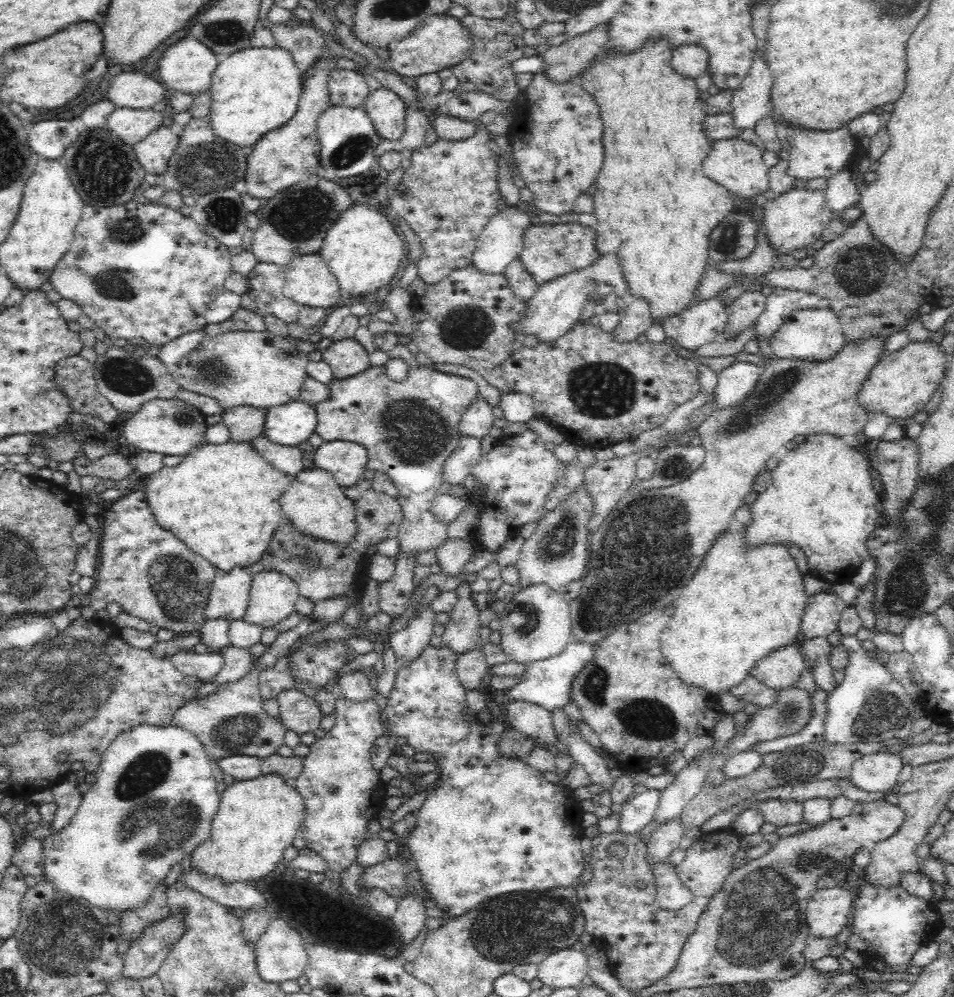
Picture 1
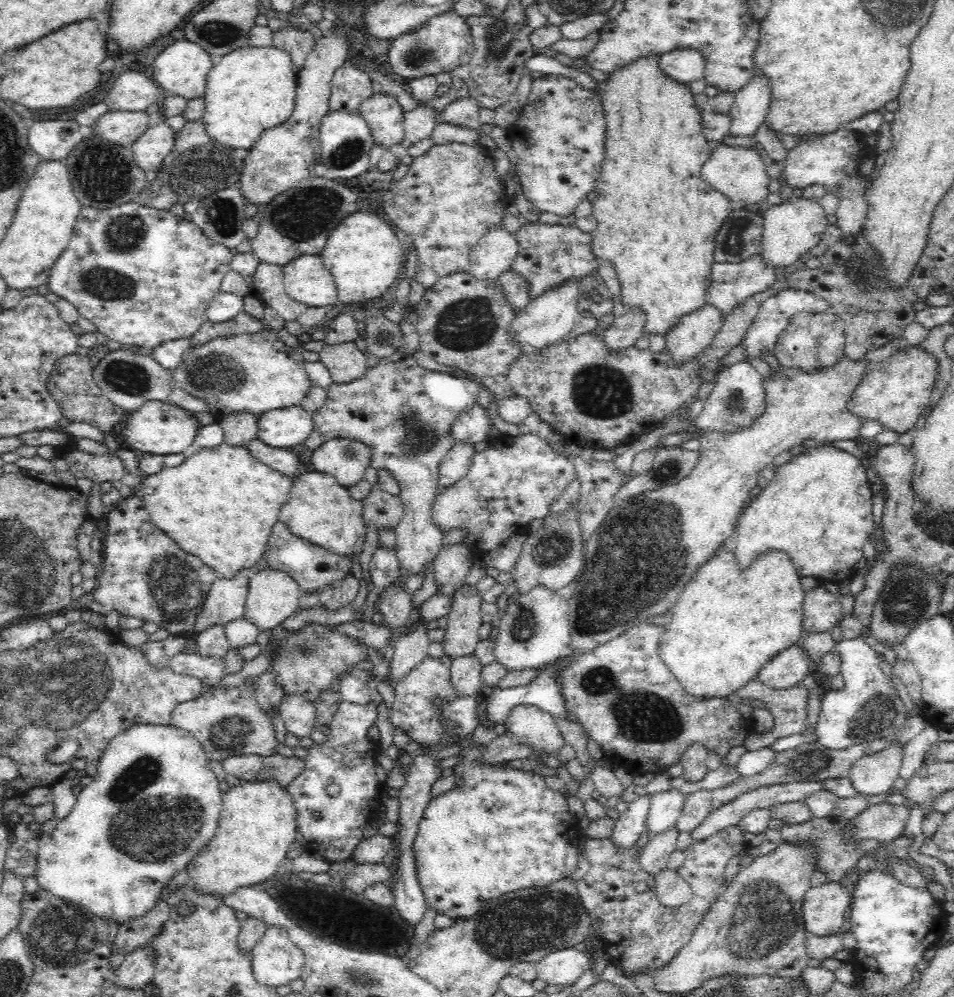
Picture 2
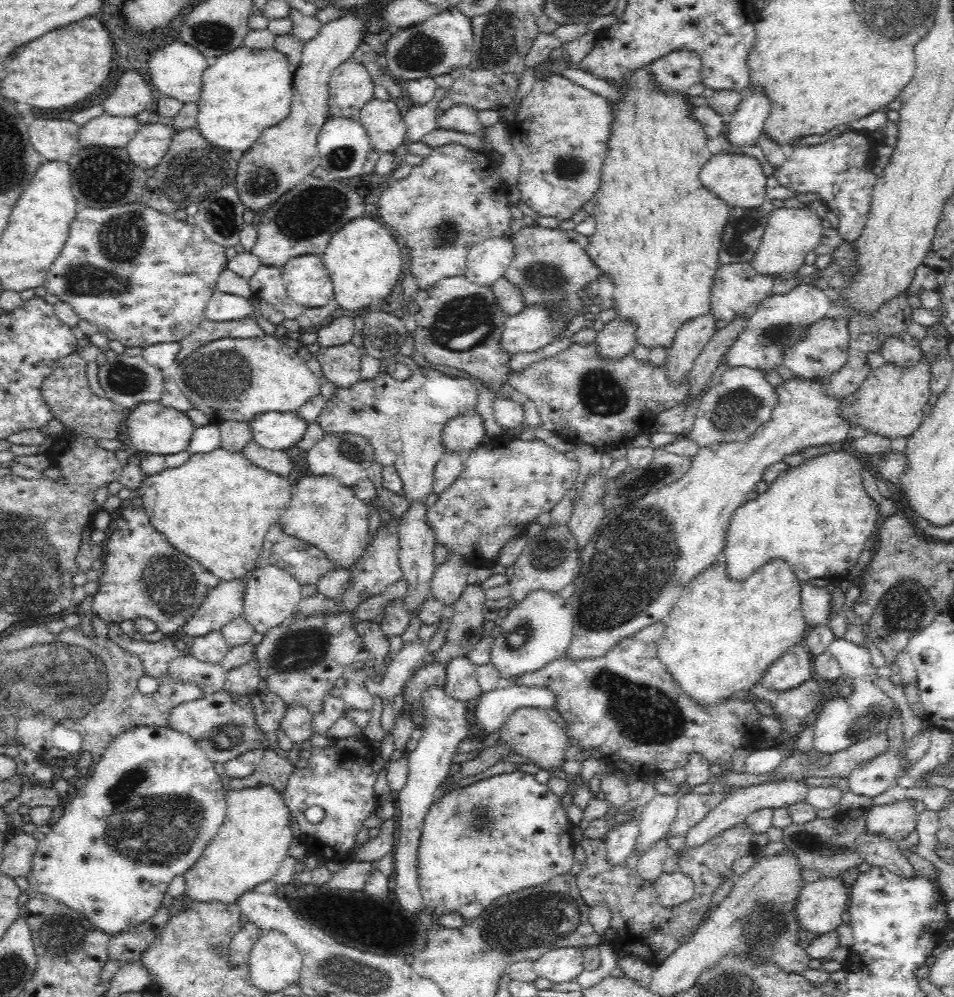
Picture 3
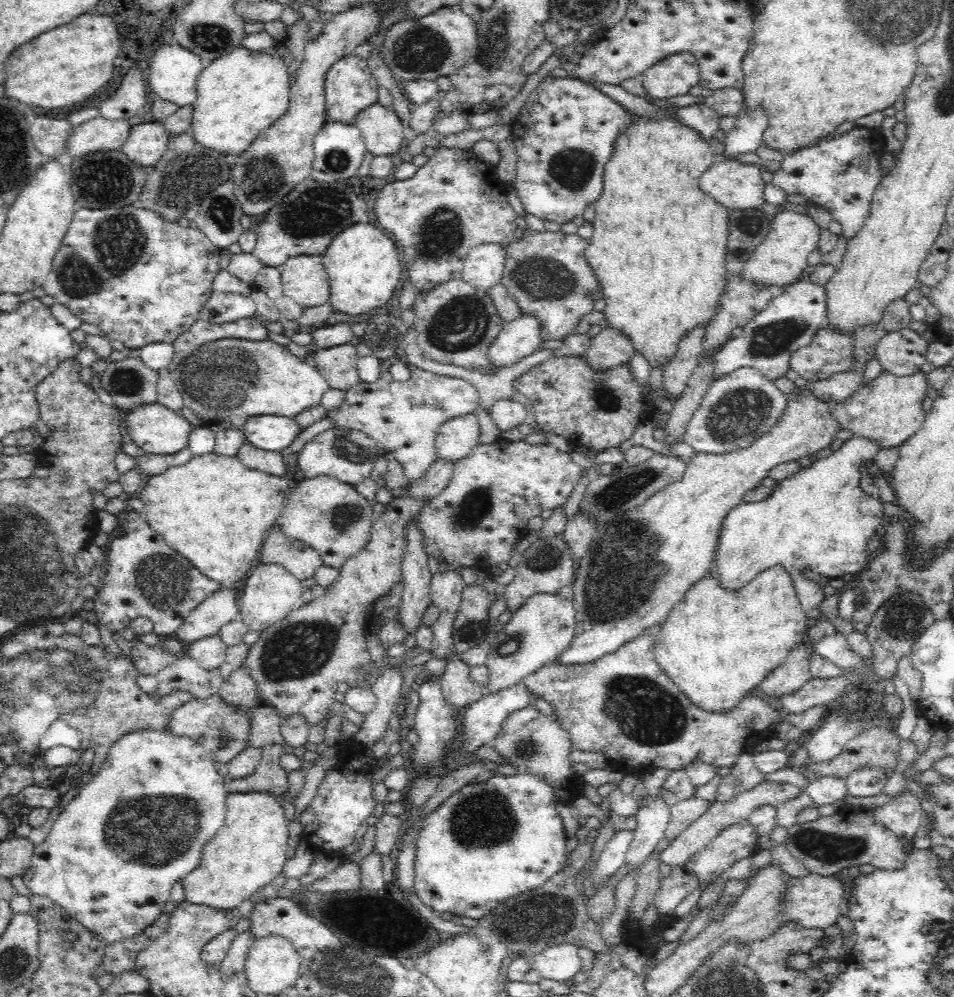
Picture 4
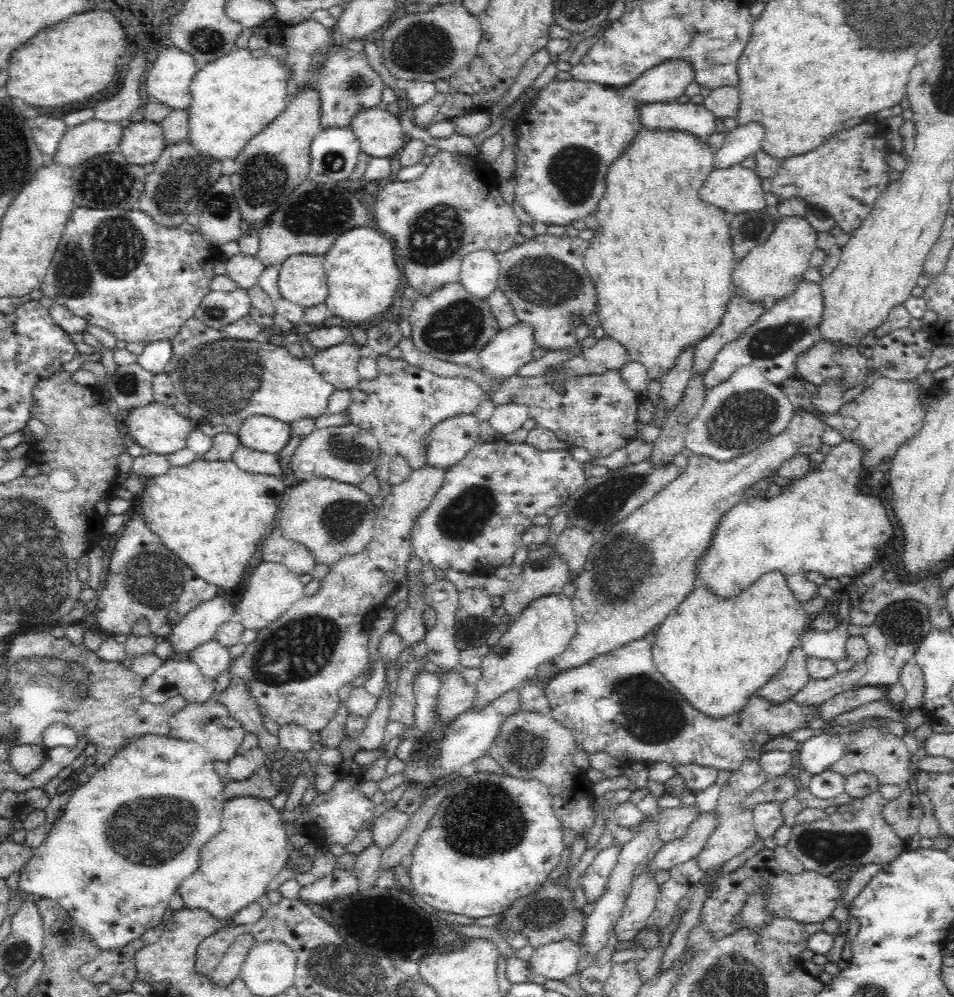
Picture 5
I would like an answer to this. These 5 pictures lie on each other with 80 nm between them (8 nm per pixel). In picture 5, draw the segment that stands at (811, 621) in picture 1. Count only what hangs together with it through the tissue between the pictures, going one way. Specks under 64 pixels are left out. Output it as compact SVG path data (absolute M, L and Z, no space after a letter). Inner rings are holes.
M843 440L830 449L818 468L806 472L800 478L790 479L790 484L782 486L781 492L775 497L758 497L760 492L768 488L768 477L747 489L743 500L725 512L717 524L714 540L700 562L696 586L708 587L714 594L728 599L748 589L760 576L780 571L788 580L788 587L795 598L804 605L820 596L819 587L806 578L807 572L851 578L866 572L875 563L879 547L893 537L893 529L880 499L868 491L857 491L864 477L865 453L867 450L864 444Z

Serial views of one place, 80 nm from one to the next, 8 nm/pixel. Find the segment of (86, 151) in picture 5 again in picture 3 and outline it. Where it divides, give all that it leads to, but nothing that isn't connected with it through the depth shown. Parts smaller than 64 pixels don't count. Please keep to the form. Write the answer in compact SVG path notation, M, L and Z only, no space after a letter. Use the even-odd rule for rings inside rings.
M101 114L80 130L79 146L110 146L124 148L144 128L136 116L110 116Z

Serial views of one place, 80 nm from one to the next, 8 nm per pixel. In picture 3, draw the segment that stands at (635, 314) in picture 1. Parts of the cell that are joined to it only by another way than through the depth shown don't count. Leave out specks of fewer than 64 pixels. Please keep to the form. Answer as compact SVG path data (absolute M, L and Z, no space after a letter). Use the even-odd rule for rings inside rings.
M615 318L598 331L596 336L597 352L605 358L620 358L636 347L635 322L627 318Z

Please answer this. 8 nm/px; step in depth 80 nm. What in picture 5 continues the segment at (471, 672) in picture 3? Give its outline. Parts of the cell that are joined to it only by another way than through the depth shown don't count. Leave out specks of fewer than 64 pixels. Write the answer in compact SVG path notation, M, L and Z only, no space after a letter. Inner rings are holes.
M458 664L449 672L442 672L441 688L436 706L439 722L450 724L457 715L471 708L476 698L476 686L464 681L464 666Z

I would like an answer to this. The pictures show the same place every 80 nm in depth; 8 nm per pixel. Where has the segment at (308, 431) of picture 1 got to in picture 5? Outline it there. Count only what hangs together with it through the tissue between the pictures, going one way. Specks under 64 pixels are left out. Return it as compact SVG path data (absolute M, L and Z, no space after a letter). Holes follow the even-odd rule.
M249 416L237 432L242 445L260 452L280 454L288 444L292 423L272 416Z

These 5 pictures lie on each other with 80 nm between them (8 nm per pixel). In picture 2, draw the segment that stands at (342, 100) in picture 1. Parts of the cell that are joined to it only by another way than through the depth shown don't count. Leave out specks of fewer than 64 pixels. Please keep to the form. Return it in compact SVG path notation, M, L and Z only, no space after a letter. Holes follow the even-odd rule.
M343 65L333 75L329 110L354 112L372 94L369 75L358 68Z

